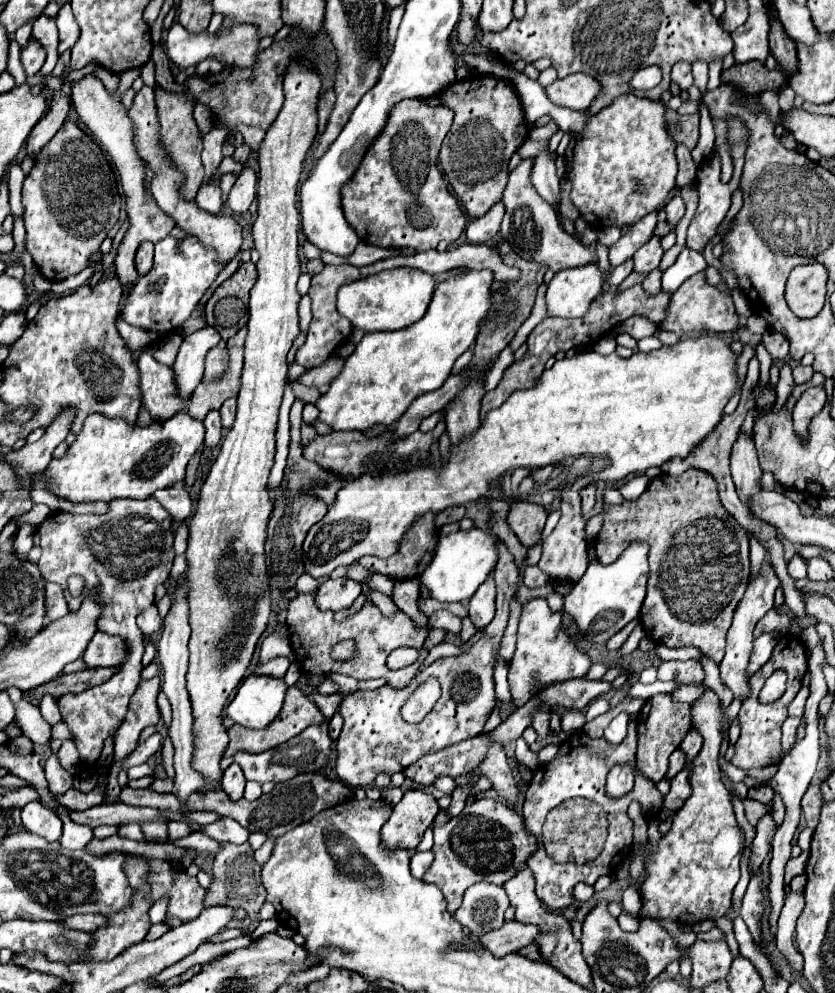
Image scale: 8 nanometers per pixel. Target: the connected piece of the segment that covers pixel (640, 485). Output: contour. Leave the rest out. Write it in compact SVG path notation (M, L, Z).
M644 474L634 476L632 480L628 480L626 484L620 486L620 494L622 494L626 500L634 500L634 498L638 498L638 496L644 492L644 488L648 486L648 482L650 482L650 480L648 480Z

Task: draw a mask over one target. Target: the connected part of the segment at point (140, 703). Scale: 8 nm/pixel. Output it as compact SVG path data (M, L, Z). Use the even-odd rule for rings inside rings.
M160 678L140 680L130 700L128 714L114 736L114 760L130 756L138 746L142 730L160 722L160 710L156 706L158 692L160 692Z

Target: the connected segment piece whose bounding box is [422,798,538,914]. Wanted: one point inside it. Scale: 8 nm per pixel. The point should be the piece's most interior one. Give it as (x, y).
(491, 843)

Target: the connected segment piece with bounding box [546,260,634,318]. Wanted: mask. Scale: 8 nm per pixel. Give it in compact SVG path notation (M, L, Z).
M628 260L622 266L616 266L608 276L600 274L600 268L596 264L588 264L588 268L570 268L570 270L562 270L558 272L550 282L548 282L548 292L546 292L546 308L548 308L548 318L552 316L560 316L560 318L578 318L582 316L588 306L592 304L592 300L600 294L602 290L602 282L610 280L610 286L616 288L630 272L632 272L632 260Z

